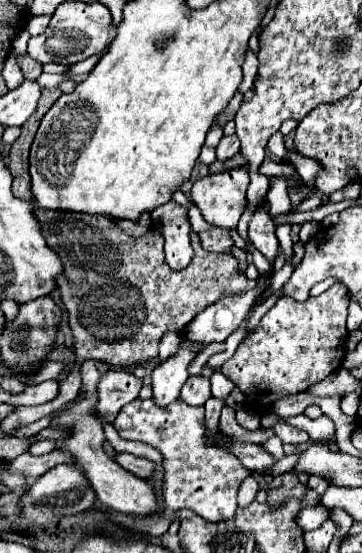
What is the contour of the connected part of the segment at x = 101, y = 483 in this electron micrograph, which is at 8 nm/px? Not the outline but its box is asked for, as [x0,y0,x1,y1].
[53,360,159,516]

